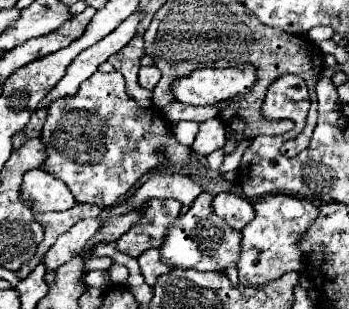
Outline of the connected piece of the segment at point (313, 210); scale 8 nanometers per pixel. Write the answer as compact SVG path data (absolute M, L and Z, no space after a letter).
M288 194L264 196L254 202L254 210L256 210L254 220L250 220L242 230L240 258L236 264L240 284L246 284L246 286L260 286L264 282L280 278L286 272L300 270L302 256L296 246L296 240L318 214L318 208L312 202L304 198L288 196Z

